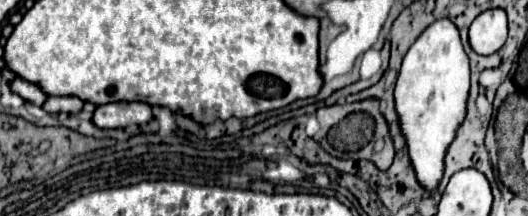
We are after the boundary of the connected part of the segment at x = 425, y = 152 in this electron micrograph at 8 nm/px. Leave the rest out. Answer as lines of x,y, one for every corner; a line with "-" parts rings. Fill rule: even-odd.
437,20
423,30
403,58
395,84
395,110
407,154
425,196
431,196
445,172
447,146
463,124
469,98
469,58
451,20

